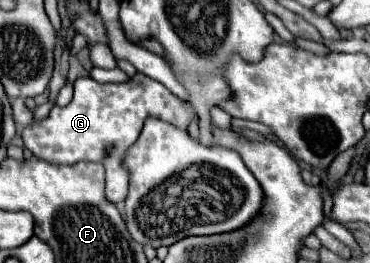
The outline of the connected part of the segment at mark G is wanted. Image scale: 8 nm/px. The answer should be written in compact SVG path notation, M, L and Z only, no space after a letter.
M136 73L126 83L98 83L90 77L74 81L74 97L66 107L52 107L50 115L22 131L24 145L38 157L54 165L74 165L78 161L102 163L106 169L106 197L112 203L124 201L128 193L122 153L138 139L146 117L158 117L186 129L196 111L172 95L162 83Z

